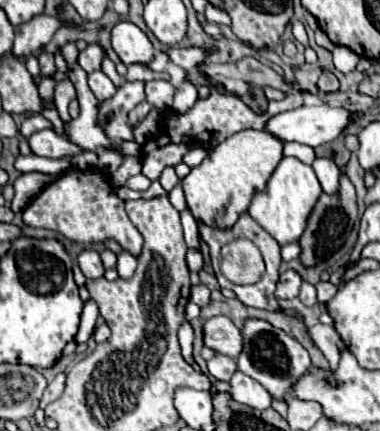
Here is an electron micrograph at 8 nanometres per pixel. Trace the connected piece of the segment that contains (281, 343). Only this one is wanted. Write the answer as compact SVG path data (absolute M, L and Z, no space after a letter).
M256 318L246 320L242 336L244 336L244 350L238 356L238 370L258 380L276 400L286 400L286 394L290 394L292 386L312 370L312 362L304 346L286 332L274 328L266 320Z

